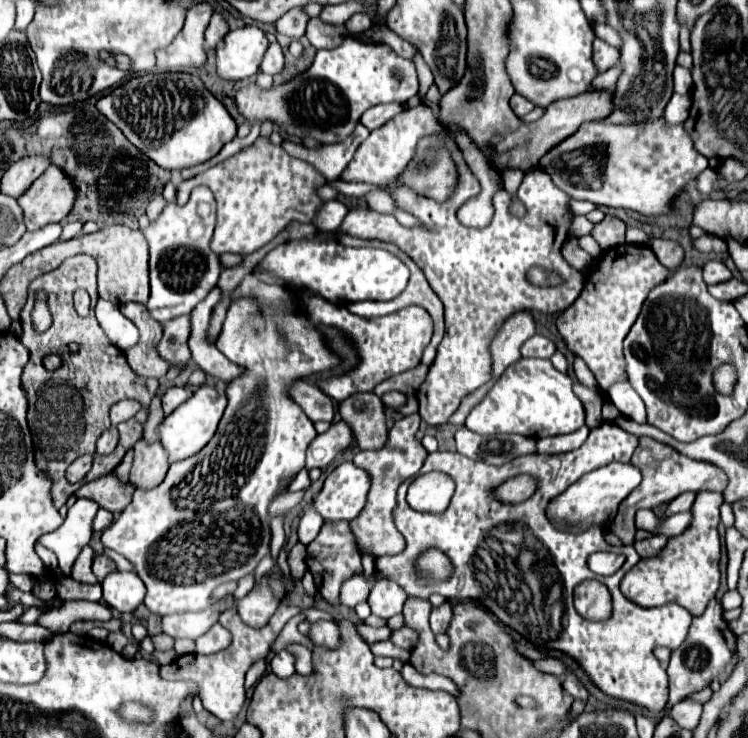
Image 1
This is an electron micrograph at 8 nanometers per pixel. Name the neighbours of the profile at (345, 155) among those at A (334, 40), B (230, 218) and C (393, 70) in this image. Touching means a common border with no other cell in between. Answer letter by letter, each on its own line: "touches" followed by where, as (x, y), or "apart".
A: apart
B: touches (305, 161)
C: touches (342, 139)

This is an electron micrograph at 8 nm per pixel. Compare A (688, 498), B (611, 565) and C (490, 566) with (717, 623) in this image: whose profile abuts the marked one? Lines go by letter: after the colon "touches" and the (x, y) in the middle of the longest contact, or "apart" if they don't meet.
A: apart
B: apart
C: touches (685, 636)

